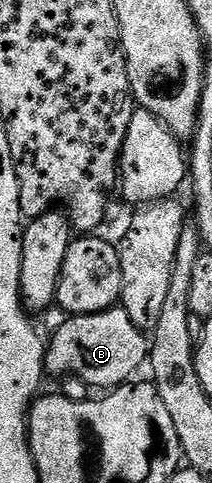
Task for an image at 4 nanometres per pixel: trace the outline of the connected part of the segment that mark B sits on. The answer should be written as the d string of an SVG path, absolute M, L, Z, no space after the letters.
M122 308L102 310L96 314L77 314L68 317L55 330L45 346L45 370L48 375L71 375L91 388L114 388L136 377L149 358L149 338L129 320Z

